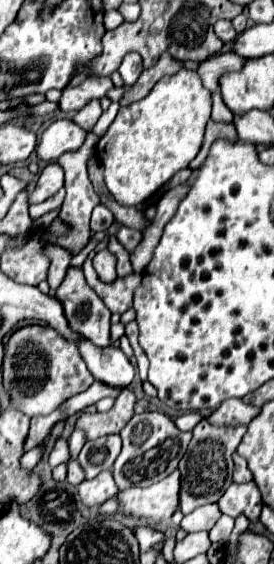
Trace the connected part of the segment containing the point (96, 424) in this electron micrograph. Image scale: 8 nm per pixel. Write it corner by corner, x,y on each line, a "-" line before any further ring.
131,389
121,391
121,395
115,399
115,405
107,413
83,413
77,419
77,429
83,429
87,433
87,439
107,437
113,433
119,433
129,419
135,415
135,395

